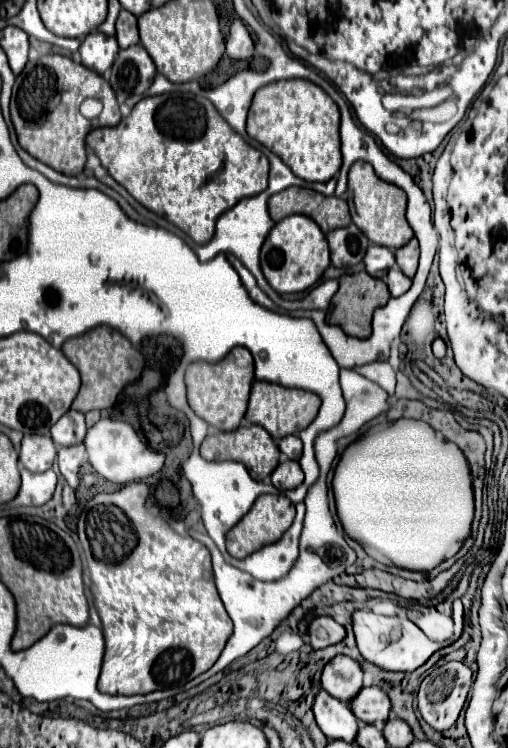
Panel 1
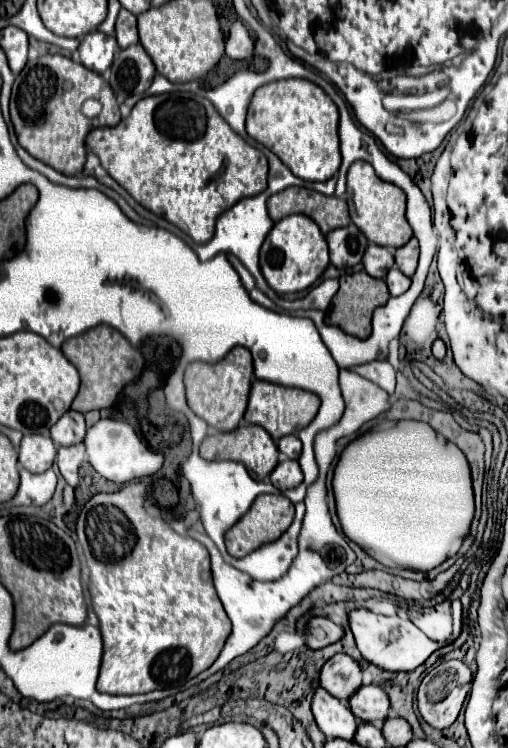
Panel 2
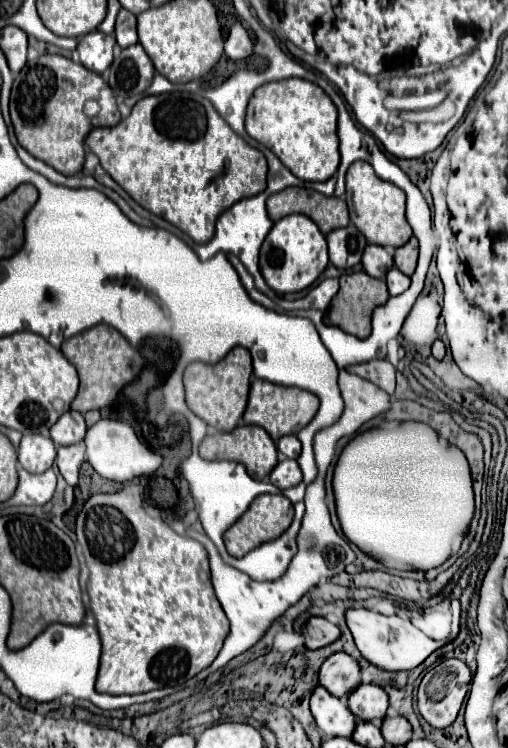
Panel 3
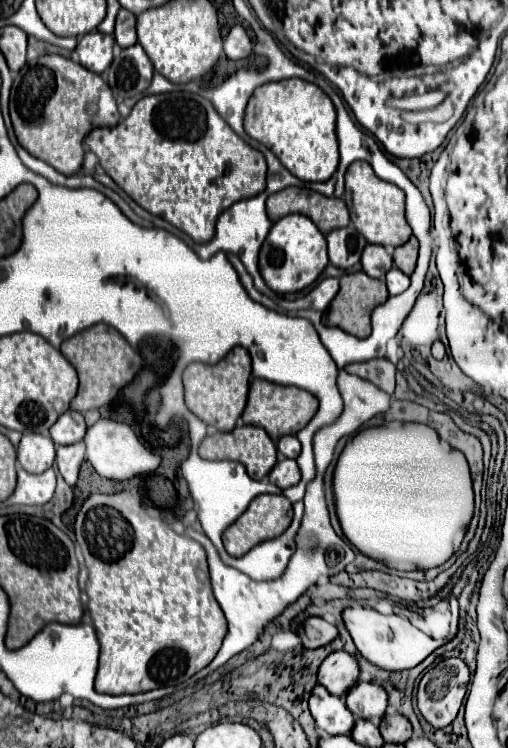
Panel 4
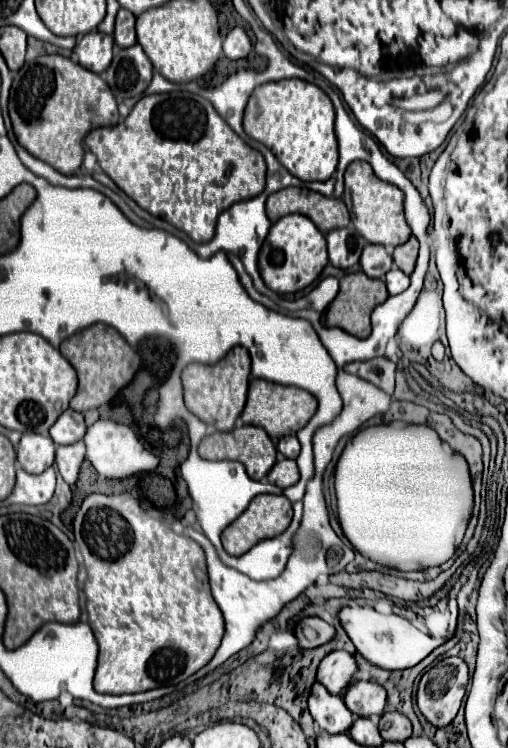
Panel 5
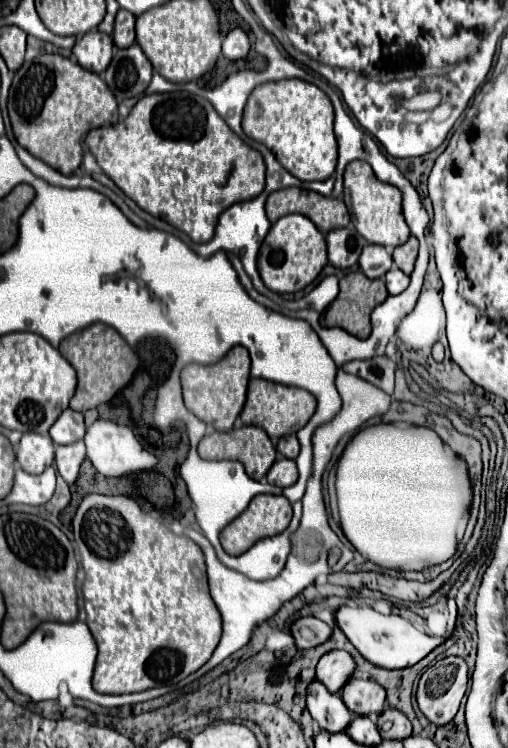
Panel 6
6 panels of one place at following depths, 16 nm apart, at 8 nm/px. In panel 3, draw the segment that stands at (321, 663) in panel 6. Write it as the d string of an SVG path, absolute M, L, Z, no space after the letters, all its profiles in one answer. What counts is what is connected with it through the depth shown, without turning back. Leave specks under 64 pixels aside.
M336 652L324 660L318 672L318 682L338 698L346 698L350 688L356 688L360 684L360 668L358 662L346 654Z

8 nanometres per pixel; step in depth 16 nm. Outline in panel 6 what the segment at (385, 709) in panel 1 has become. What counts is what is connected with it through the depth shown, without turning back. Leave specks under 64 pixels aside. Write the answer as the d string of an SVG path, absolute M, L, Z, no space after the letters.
M352 676L354 680L348 680L344 688L340 690L340 696L348 710L356 714L380 714L384 708L386 690L376 684L374 680L364 680L358 676Z

